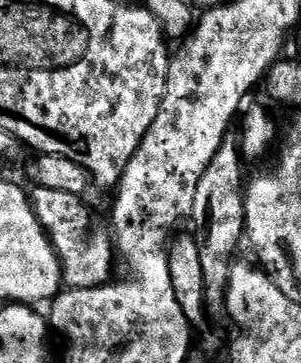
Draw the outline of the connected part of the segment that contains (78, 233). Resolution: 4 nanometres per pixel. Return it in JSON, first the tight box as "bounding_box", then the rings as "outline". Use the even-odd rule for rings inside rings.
{"bounding_box":[30,186,114,288],"outline":[[[39,186],[33,189],[30,192],[32,209],[60,260],[64,284],[68,288],[97,288],[109,283],[113,279],[112,256],[114,260],[114,236],[109,225],[99,224],[92,217],[91,210],[84,205],[84,196],[75,196],[68,190],[50,190]]]}

